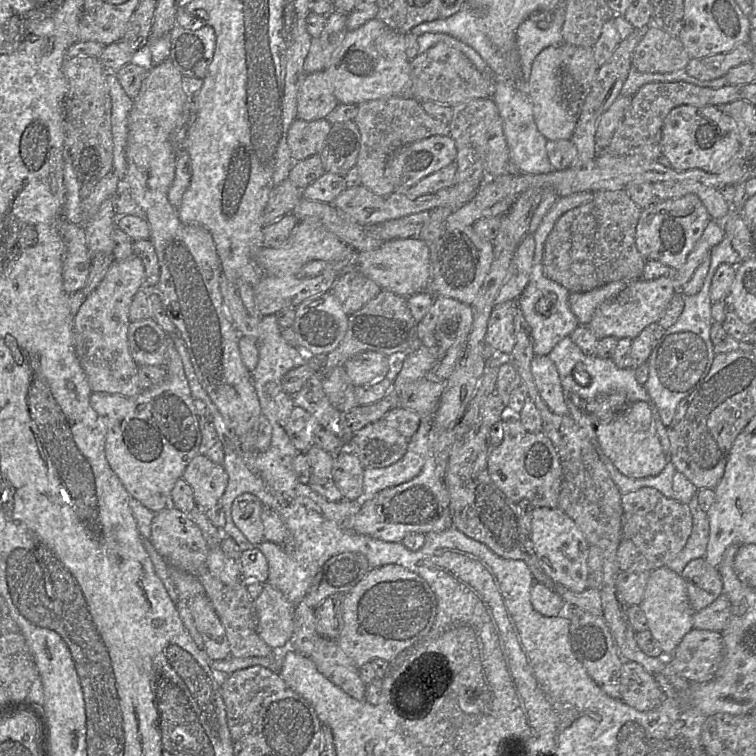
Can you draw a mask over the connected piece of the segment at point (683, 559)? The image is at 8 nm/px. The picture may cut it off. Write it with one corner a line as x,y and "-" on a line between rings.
696,493
688,503
693,520
691,534
680,553
666,564
668,568
679,575
691,560
706,555
709,541
709,519
707,512
701,510
697,497

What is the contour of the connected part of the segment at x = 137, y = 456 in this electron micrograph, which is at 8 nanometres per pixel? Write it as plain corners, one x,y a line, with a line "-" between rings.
172,336
167,337
166,379
153,388
142,390
134,397
92,392
90,405
106,426
106,459
131,497
155,513
171,505
171,491
190,461
199,454
201,431
199,416

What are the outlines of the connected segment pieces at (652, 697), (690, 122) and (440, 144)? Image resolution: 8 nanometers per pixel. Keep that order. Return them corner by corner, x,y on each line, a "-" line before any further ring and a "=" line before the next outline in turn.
623,661
621,668
621,700
638,711
651,711
658,707
666,694
654,676
640,664
=
681,105
672,109
662,126
661,156
676,171
700,169
717,173
723,170
741,147
734,121
718,107
=
433,135
394,153
387,160
384,173
397,190
404,190
455,162
456,156
456,144
450,135

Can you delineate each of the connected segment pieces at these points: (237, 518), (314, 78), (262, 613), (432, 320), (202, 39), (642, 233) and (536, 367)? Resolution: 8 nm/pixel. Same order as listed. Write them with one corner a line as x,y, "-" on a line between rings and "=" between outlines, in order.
243,493
232,502
233,522
253,545
258,545
264,541
262,509
261,501
251,493
=
316,71
305,75
297,94
297,119
306,122
325,119
337,105
325,72
=
268,583
254,600
257,631
272,649
289,646
294,625
295,604
=
437,296
424,318
417,323
417,337
427,347
438,345
440,355
444,355
453,345
466,341
472,324
471,305
=
176,25
169,33
170,59
182,76
204,79
213,58
216,35
211,26
190,30
=
695,194
656,201
641,211
635,235
637,250
645,260
659,261
671,271
677,271
685,263
710,220
707,209
=
535,355
531,361
531,373
547,407
555,414
568,415
563,388
554,362
547,355

